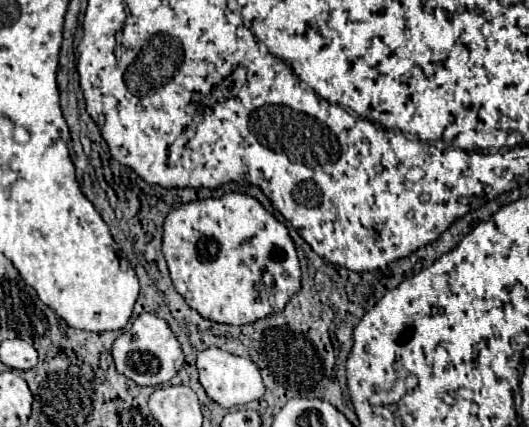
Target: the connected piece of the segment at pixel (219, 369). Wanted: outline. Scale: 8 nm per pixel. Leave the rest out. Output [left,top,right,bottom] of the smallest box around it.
[197,348,265,408]

